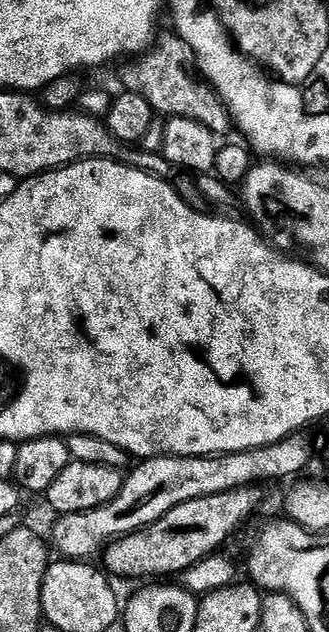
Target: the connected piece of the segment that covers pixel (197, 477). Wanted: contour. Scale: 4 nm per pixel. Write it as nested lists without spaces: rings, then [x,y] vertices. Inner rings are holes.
[[[303,437],[283,439],[271,447],[238,451],[232,455],[160,455],[158,459],[136,462],[136,467],[126,472],[121,493],[117,493],[113,501],[85,513],[58,516],[49,536],[50,546],[60,560],[91,561],[112,541],[153,525],[165,517],[165,513],[177,509],[177,505],[185,505],[185,501],[229,493],[238,487],[255,485],[261,479],[287,479],[290,475],[299,475],[311,459],[306,441],[299,438]]]

